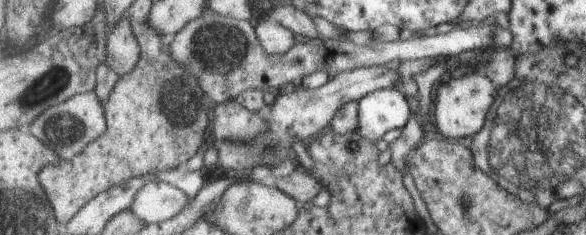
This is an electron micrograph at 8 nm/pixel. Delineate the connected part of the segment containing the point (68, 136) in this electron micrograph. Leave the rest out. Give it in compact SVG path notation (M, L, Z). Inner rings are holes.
M96 90L73 96L66 102L48 108L43 112L42 118L44 118L42 122L36 120L36 124L32 126L32 134L46 138L48 146L64 158L74 158L90 142L99 139L108 128L106 108ZM44 124L46 124L46 128L44 128Z

